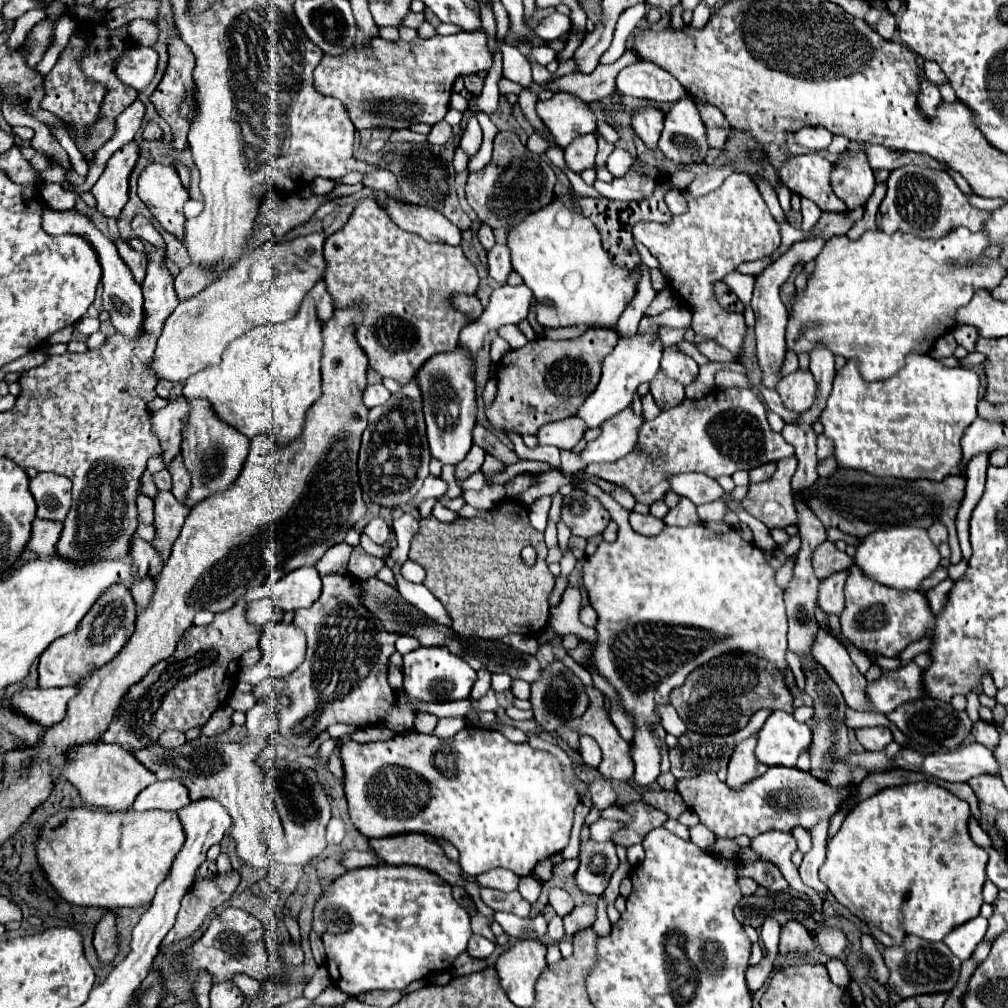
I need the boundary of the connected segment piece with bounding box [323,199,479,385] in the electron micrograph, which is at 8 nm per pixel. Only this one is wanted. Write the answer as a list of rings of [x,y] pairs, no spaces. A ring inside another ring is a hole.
[[[373,199],[361,201],[347,225],[327,237],[323,255],[327,261],[325,283],[327,291],[333,295],[335,307],[349,307],[351,303],[357,303],[357,299],[367,301],[365,319],[357,327],[357,341],[367,353],[369,365],[381,377],[395,379],[401,385],[411,381],[417,375],[419,367],[429,361],[429,357],[453,351],[457,347],[459,331],[467,323],[471,323],[465,313],[455,311],[451,301],[459,293],[475,295],[479,291],[477,269],[469,263],[463,249],[445,243],[429,243],[419,235],[397,227],[393,219],[389,219],[389,215]]]

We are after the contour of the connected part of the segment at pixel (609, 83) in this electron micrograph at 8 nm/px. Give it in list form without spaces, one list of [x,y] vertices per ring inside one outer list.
[[[626,50],[625,53],[612,64],[599,64],[597,69],[589,75],[585,73],[571,73],[565,77],[559,77],[557,81],[549,85],[537,85],[533,83],[531,89],[533,93],[539,93],[541,89],[551,89],[551,91],[567,91],[577,97],[581,97],[585,103],[591,101],[601,101],[613,95],[616,86],[616,77],[624,67],[640,60],[633,50]]]

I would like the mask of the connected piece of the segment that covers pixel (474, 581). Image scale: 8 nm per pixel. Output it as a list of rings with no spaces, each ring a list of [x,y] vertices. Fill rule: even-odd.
[[[503,499],[499,505],[483,511],[483,515],[475,519],[459,517],[455,523],[441,523],[433,515],[419,519],[419,531],[411,539],[409,559],[427,571],[423,585],[443,603],[457,633],[477,637],[507,637],[511,633],[521,633],[537,637],[547,627],[549,595],[555,587],[555,577],[545,565],[547,547],[543,533],[531,527],[527,513],[529,511],[523,501]],[[525,545],[531,545],[537,551],[537,563],[533,567],[527,567],[521,561],[521,549]]]

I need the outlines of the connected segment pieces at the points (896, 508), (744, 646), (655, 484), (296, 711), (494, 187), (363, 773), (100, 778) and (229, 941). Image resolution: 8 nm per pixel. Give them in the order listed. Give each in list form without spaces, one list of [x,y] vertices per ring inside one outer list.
[[[837,469],[829,477],[819,477],[813,487],[809,487],[803,493],[797,493],[795,497],[799,501],[805,501],[805,505],[821,519],[823,527],[835,527],[847,535],[867,537],[869,533],[877,529],[897,527],[897,525],[917,525],[917,527],[929,527],[935,521],[935,505],[937,505],[937,521],[945,523],[949,529],[949,543],[953,553],[953,563],[961,561],[961,549],[955,533],[955,515],[961,505],[965,491],[965,481],[961,475],[949,475],[939,483],[917,479],[881,479],[875,475],[869,475],[865,471],[849,471],[849,469]]]
[[[585,481],[581,484],[581,489],[590,496],[599,499],[607,511],[611,511],[611,517],[615,519],[615,523],[619,525],[619,535],[617,535],[617,541],[615,543],[599,543],[597,551],[587,557],[587,561],[583,563],[583,585],[589,593],[589,599],[591,599],[591,605],[593,609],[597,611],[599,615],[599,623],[597,623],[597,633],[599,633],[599,639],[597,643],[593,645],[593,665],[597,667],[597,671],[601,675],[605,675],[613,687],[619,691],[621,695],[621,705],[633,715],[635,719],[635,725],[637,725],[637,733],[635,733],[635,743],[633,743],[633,761],[635,761],[635,783],[637,785],[651,785],[657,775],[659,775],[659,763],[661,763],[661,755],[659,755],[659,739],[655,739],[651,735],[651,729],[649,725],[651,723],[659,723],[659,717],[655,713],[655,707],[657,703],[669,703],[669,693],[671,689],[679,687],[681,683],[685,683],[687,675],[693,673],[697,667],[709,663],[709,659],[715,659],[715,657],[721,657],[725,653],[731,653],[731,651],[743,651],[743,653],[755,653],[759,655],[761,659],[767,659],[771,661],[777,671],[783,675],[783,679],[787,679],[787,673],[789,673],[789,663],[785,659],[785,653],[787,653],[787,617],[785,617],[785,605],[783,605],[783,589],[777,585],[775,581],[775,569],[769,565],[765,553],[755,545],[755,543],[749,543],[745,541],[733,527],[729,527],[727,523],[723,521],[711,521],[711,523],[691,523],[687,527],[669,527],[665,525],[665,529],[655,535],[655,537],[645,537],[645,535],[639,535],[631,529],[631,525],[627,523],[627,511],[623,507],[617,505],[617,501],[613,501],[607,493],[603,492],[596,484],[591,481]]]
[[[713,389],[701,401],[683,401],[675,409],[661,411],[653,421],[645,421],[639,429],[639,443],[643,445],[641,453],[631,451],[625,459],[605,465],[589,465],[585,473],[597,475],[609,483],[625,487],[631,491],[635,501],[651,505],[669,491],[667,475],[675,473],[705,473],[713,479],[719,475],[733,475],[739,469],[751,471],[763,463],[779,461],[795,454],[781,433],[771,429],[761,431],[753,447],[749,445],[749,421],[767,421],[763,401],[753,389]]]
[[[329,575],[323,577],[323,593],[309,609],[297,609],[295,627],[307,635],[307,657],[305,661],[285,679],[267,679],[257,689],[253,689],[259,701],[285,693],[291,697],[291,705],[283,707],[277,713],[279,725],[277,731],[291,741],[295,747],[307,747],[319,733],[323,733],[333,723],[351,723],[357,727],[373,727],[389,711],[395,701],[395,691],[387,683],[387,661],[395,651],[395,633],[387,633],[377,619],[361,605],[357,581],[349,575]]]
[[[499,133],[495,137],[489,165],[469,173],[465,193],[469,205],[483,223],[487,223],[491,229],[509,229],[521,223],[533,211],[543,209],[549,201],[553,201],[553,169],[543,155],[531,153],[515,133]]]
[[[465,727],[451,739],[409,731],[377,743],[361,745],[345,741],[341,747],[341,761],[345,769],[349,815],[365,837],[423,833],[451,841],[459,851],[461,869],[473,877],[497,867],[505,867],[519,877],[531,875],[539,861],[567,847],[573,811],[581,803],[577,789],[565,781],[563,765],[555,755],[535,751],[529,743],[513,743],[499,731],[479,727]]]
[[[89,743],[89,745],[79,745],[71,747],[69,753],[65,755],[65,763],[59,767],[59,773],[79,789],[81,799],[89,807],[107,807],[115,811],[125,811],[133,805],[135,797],[155,783],[155,775],[141,765],[135,755],[121,747],[121,745],[111,745],[111,743]]]
[[[233,907],[225,909],[211,921],[203,937],[191,947],[187,955],[187,967],[189,967],[189,977],[197,975],[200,970],[208,971],[212,975],[213,985],[231,981],[233,973],[245,973],[257,979],[259,983],[269,979],[271,977],[269,953],[265,951],[261,921],[243,909],[233,909]]]

